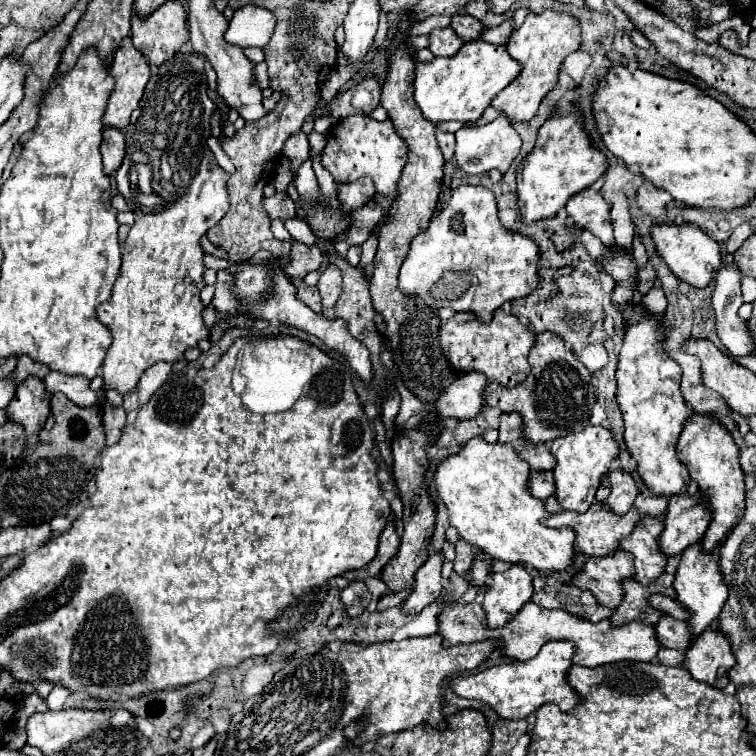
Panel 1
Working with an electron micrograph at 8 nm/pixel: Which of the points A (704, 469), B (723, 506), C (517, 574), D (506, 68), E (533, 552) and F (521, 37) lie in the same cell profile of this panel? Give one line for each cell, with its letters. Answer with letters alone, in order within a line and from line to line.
A B
C
D
E
F

